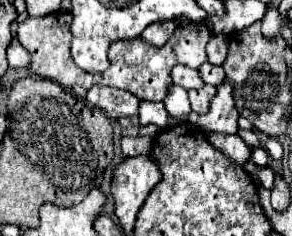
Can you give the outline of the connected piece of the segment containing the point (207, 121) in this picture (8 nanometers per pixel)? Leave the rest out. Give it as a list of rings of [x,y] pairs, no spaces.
[[[224,81],[218,87],[218,93],[210,103],[210,111],[206,115],[192,113],[188,117],[188,121],[192,125],[198,125],[198,127],[206,129],[206,131],[232,135],[232,133],[238,133],[238,117],[240,115],[234,107],[234,99],[232,99],[232,85]]]

